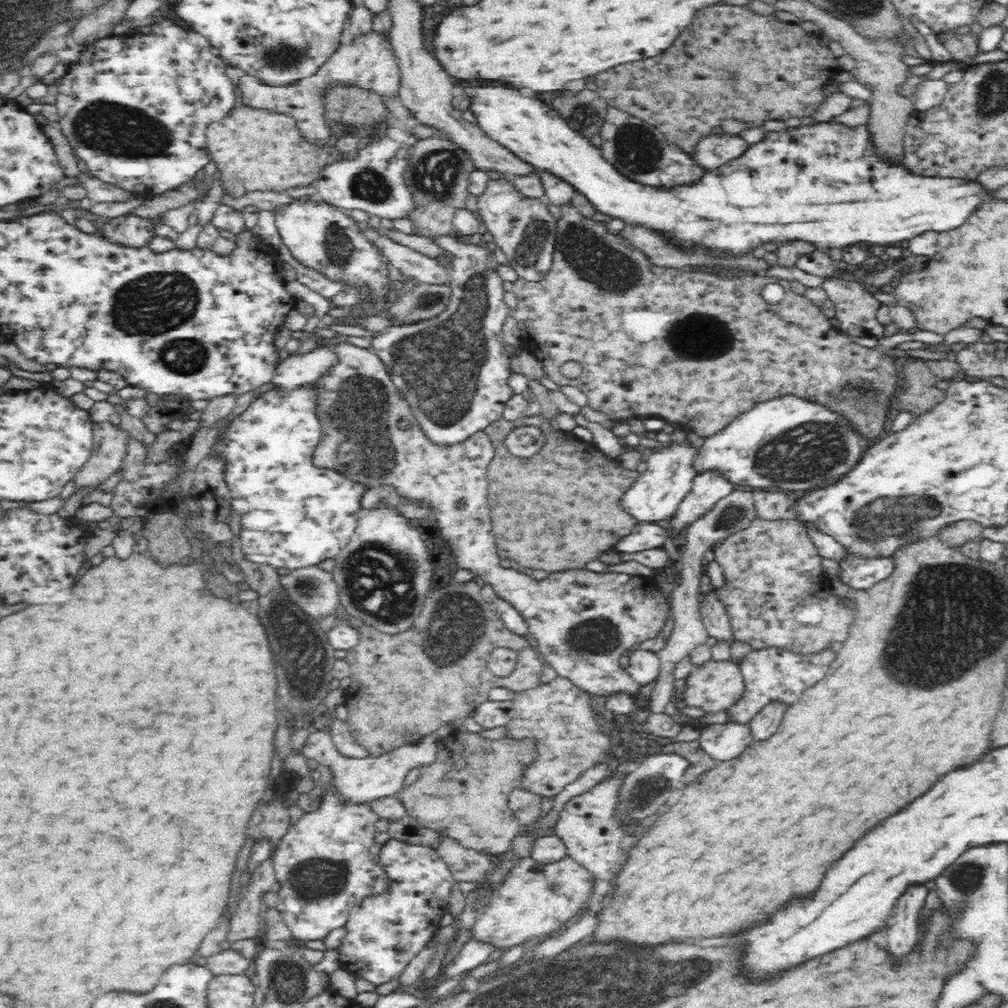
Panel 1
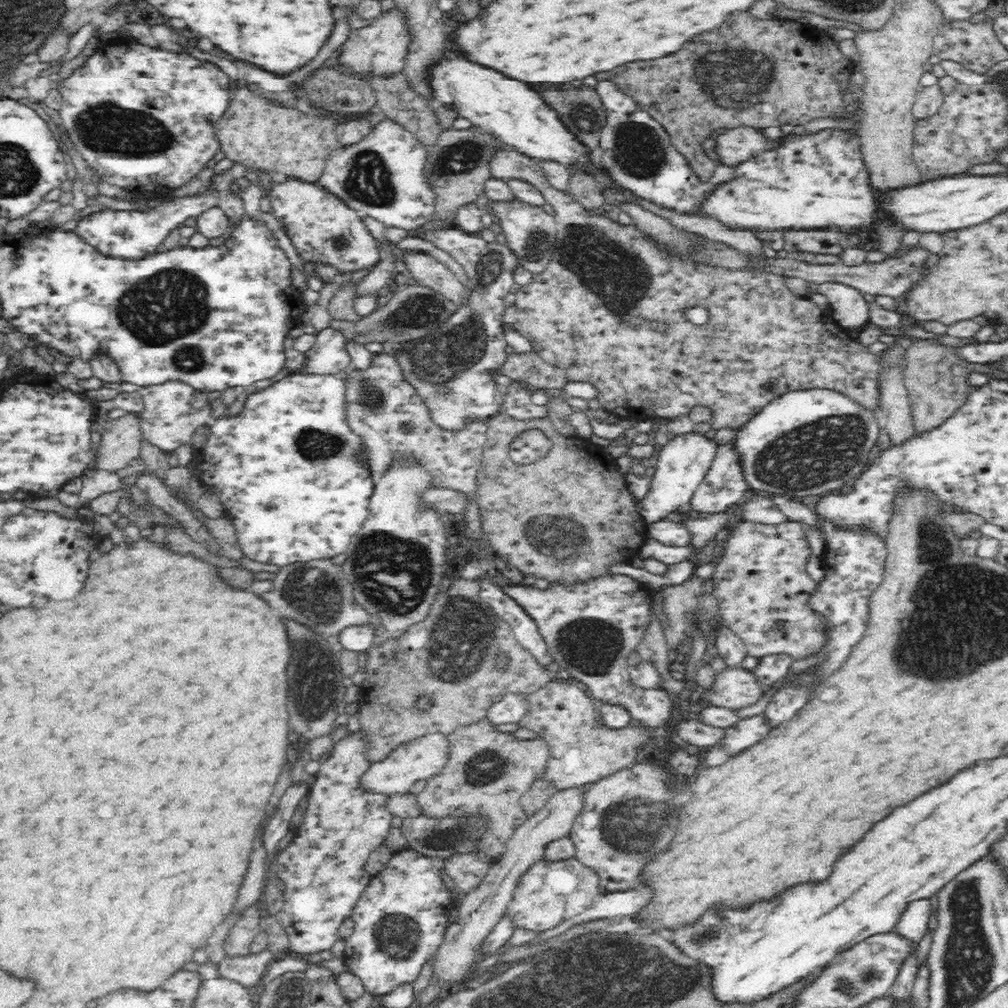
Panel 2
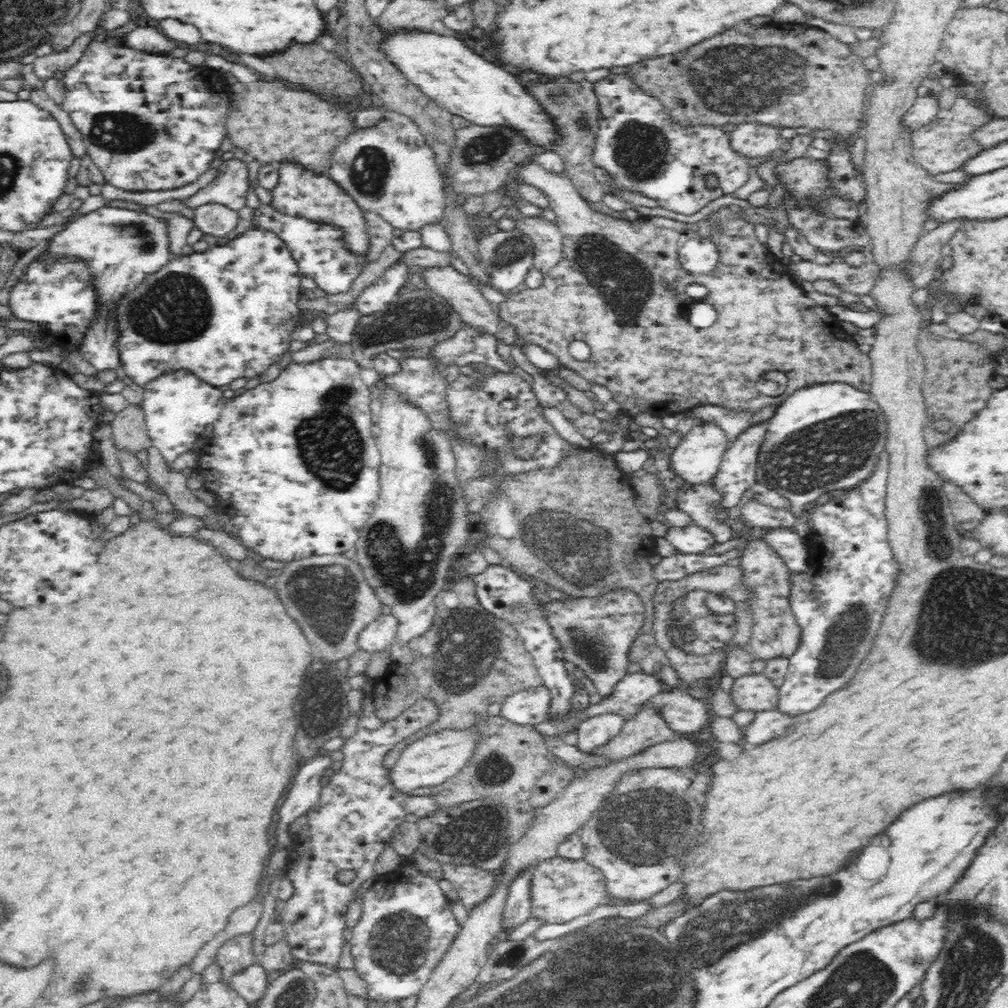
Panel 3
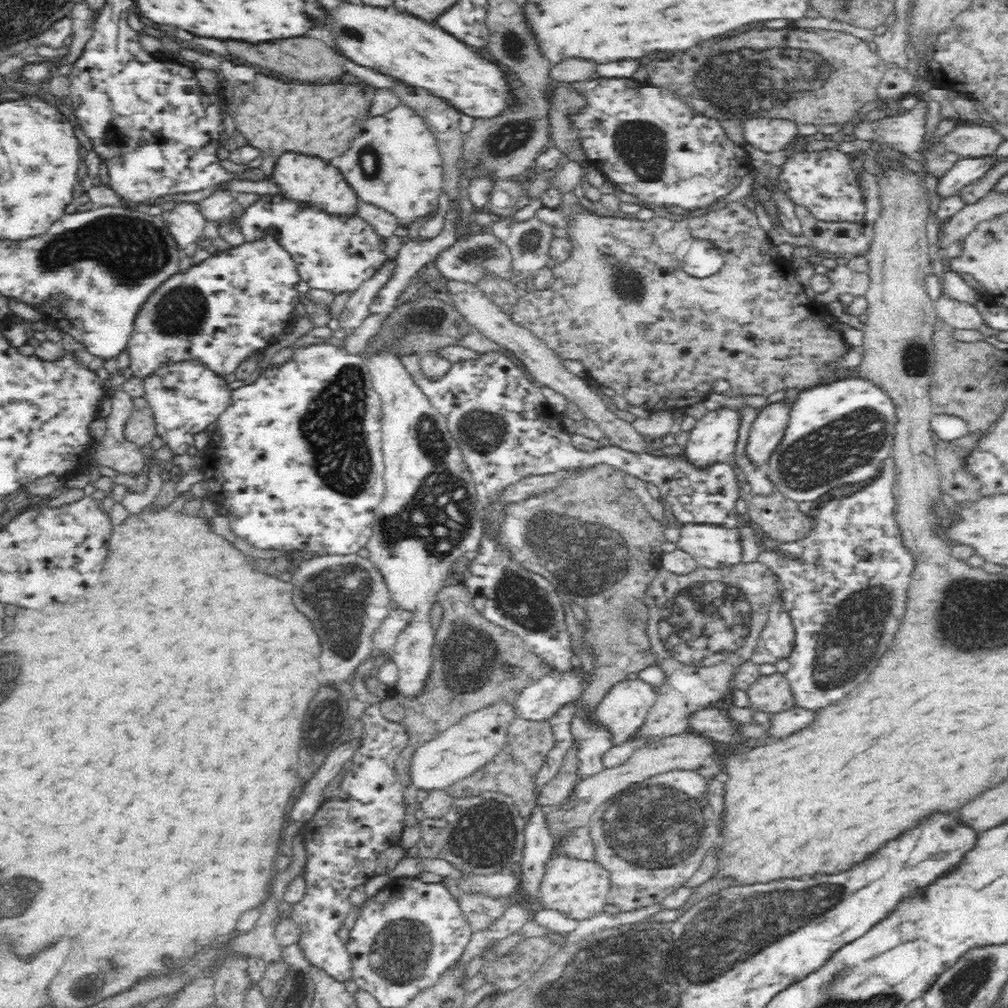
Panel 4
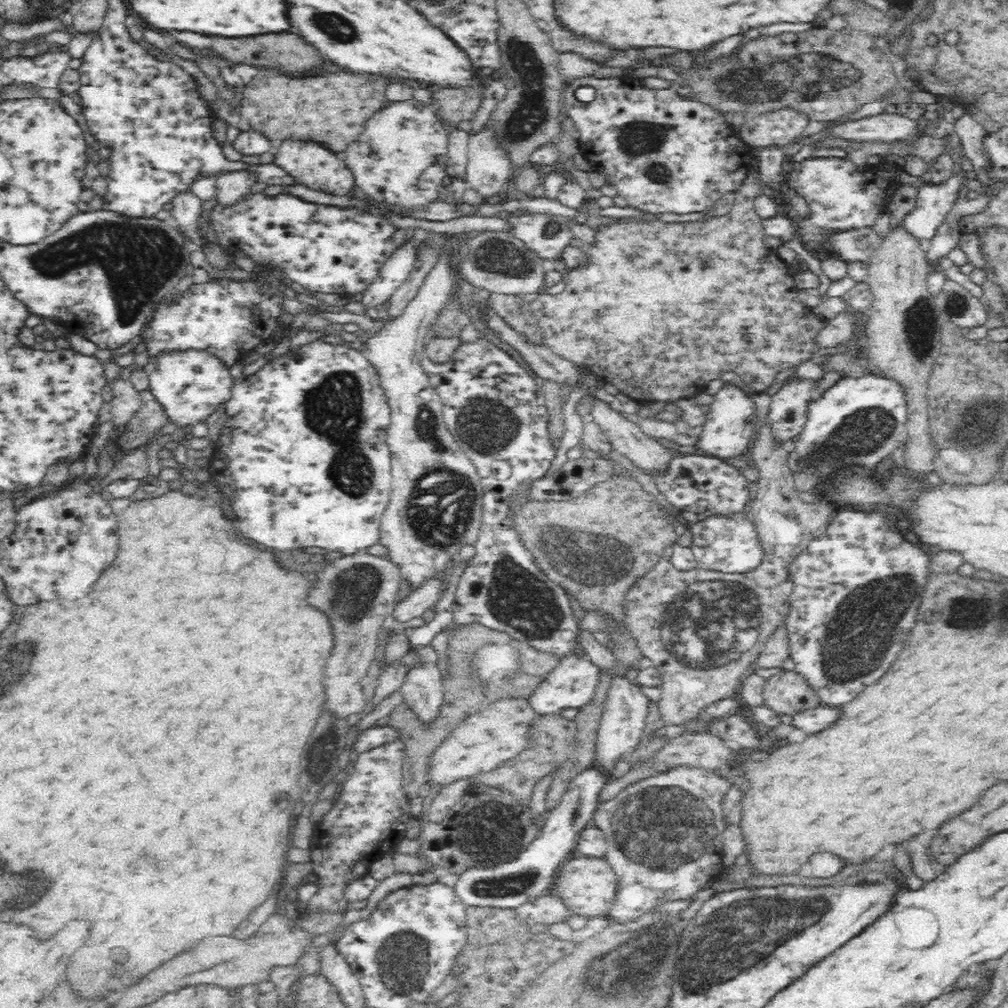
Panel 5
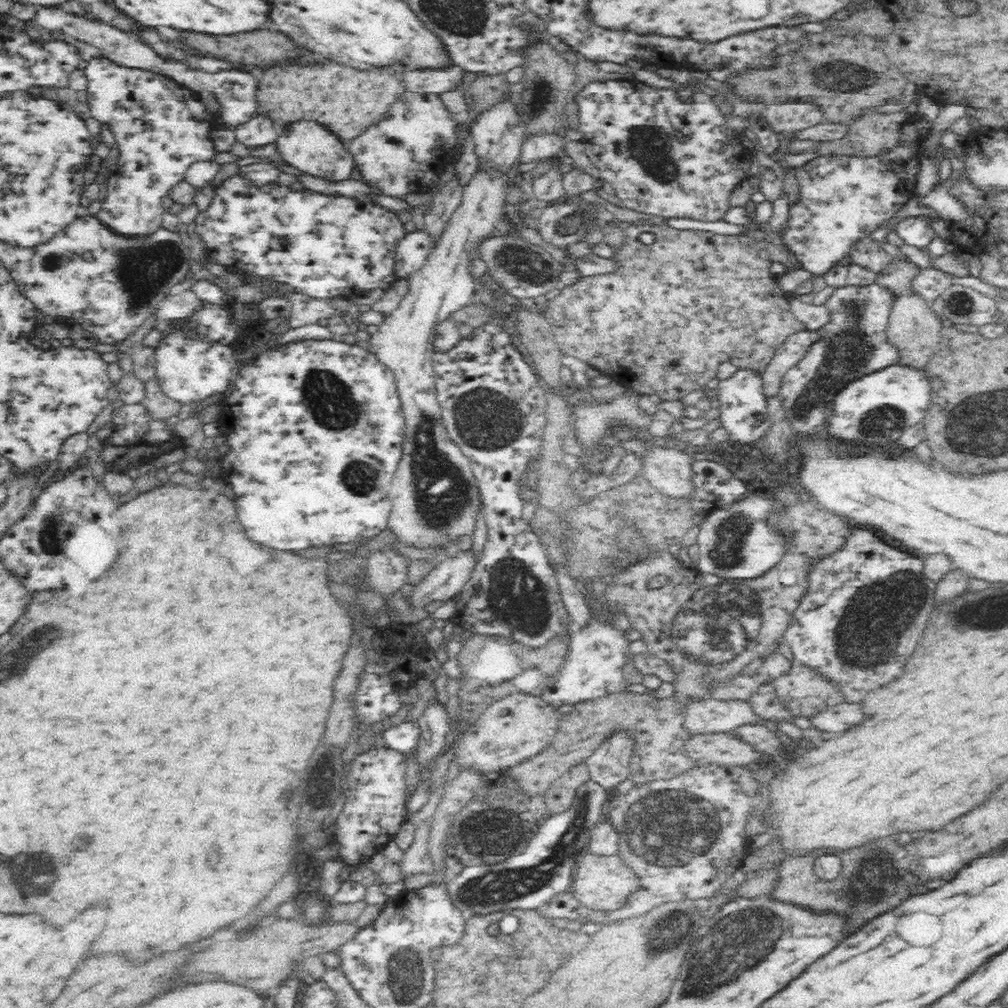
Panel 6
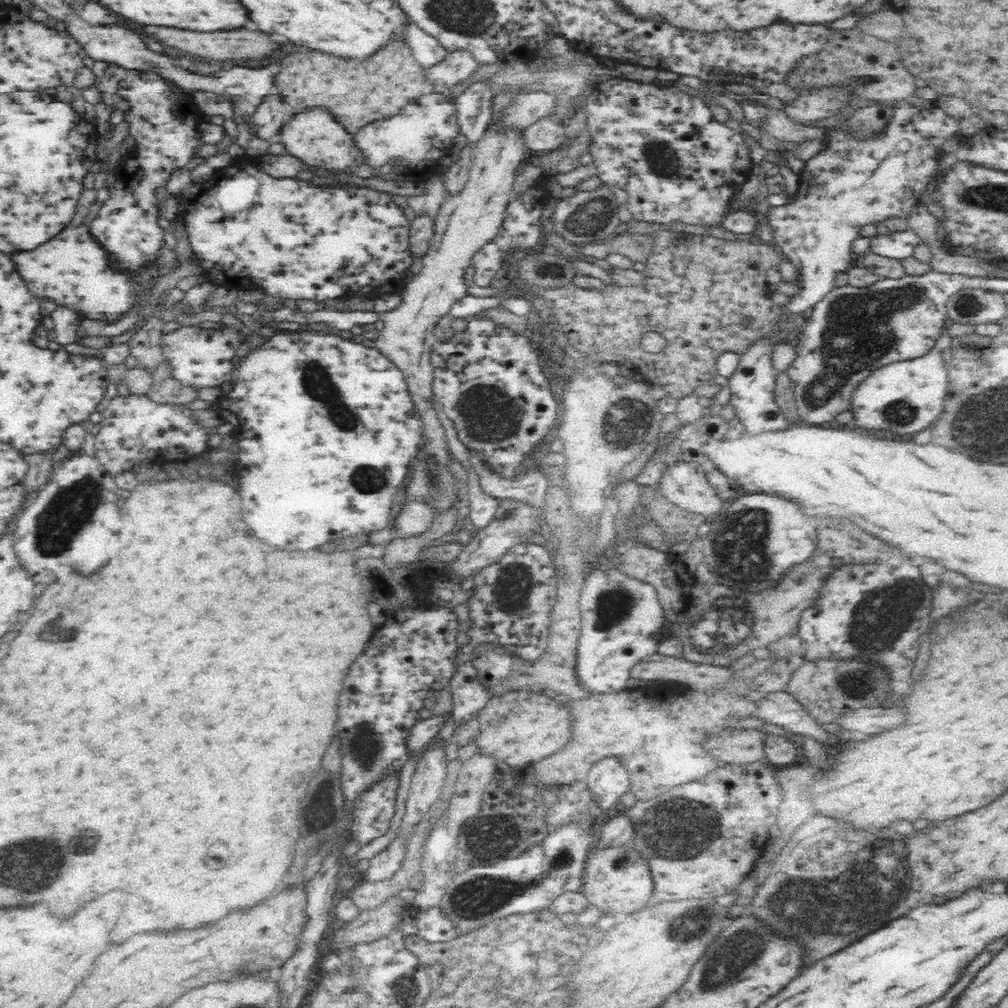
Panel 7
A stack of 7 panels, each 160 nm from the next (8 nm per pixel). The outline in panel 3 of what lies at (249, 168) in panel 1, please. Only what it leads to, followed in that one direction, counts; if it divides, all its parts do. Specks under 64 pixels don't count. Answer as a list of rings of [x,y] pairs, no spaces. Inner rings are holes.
[[[278,82],[232,84],[226,121],[227,136],[236,148],[262,164],[296,160],[310,170],[322,172],[330,166],[334,148],[354,130],[350,112],[340,102],[328,102],[320,94],[298,92]]]

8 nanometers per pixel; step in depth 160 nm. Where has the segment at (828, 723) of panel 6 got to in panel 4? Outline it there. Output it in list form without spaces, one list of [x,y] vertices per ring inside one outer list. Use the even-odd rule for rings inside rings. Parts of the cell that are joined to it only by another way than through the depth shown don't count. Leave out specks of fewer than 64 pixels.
[[[794,707],[790,710],[772,714],[772,727],[764,727],[764,731],[776,739],[782,739],[792,734],[811,728],[816,720],[818,711],[808,710],[802,707]]]

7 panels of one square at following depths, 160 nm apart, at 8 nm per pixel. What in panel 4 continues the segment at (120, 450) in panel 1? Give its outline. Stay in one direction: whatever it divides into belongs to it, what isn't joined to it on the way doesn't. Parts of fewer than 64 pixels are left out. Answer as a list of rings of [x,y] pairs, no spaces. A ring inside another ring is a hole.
[[[136,397],[133,415],[124,426],[124,437],[138,449],[146,446],[154,436],[157,436],[156,424],[150,403],[146,397]]]

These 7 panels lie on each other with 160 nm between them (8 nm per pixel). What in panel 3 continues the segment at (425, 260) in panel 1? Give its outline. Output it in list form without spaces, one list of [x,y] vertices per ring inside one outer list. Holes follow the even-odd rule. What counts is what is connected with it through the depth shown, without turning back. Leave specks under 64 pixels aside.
[[[423,268],[424,280],[427,288],[438,293],[463,319],[466,327],[475,329],[481,334],[488,334],[498,340],[498,342],[506,343],[514,348],[526,348],[530,342],[525,340],[517,329],[505,322],[499,315],[496,305],[489,302],[482,294],[482,290],[472,284],[465,275],[458,273],[454,268]]]

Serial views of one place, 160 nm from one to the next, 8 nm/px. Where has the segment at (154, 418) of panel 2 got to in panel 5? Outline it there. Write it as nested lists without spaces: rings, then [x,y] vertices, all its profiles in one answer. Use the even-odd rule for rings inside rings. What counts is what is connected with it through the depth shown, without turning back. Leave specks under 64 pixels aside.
[[[198,349],[160,351],[142,365],[149,378],[149,389],[164,405],[169,421],[177,427],[194,426],[195,421],[208,417],[214,409],[230,398],[234,378],[230,365],[214,353]]]

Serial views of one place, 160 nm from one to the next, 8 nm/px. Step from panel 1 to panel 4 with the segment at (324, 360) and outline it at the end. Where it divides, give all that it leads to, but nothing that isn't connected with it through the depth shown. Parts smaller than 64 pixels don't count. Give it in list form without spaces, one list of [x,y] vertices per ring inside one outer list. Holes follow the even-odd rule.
[[[387,260],[385,264],[380,267],[372,278],[365,280],[359,287],[351,293],[348,298],[348,304],[339,316],[340,327],[346,331],[347,334],[353,333],[364,318],[370,312],[370,306],[374,302],[374,298],[380,294],[380,290],[388,284],[390,276],[394,276],[397,263],[395,260]]]

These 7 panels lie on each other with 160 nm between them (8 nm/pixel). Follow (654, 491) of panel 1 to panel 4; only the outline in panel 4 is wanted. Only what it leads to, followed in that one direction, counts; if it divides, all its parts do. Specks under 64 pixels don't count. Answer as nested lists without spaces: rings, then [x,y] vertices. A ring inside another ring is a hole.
[[[722,406],[718,410],[708,411],[707,414],[697,420],[694,428],[689,431],[689,439],[684,446],[688,461],[702,467],[730,461],[736,452],[741,422],[741,410],[732,410],[732,408]]]

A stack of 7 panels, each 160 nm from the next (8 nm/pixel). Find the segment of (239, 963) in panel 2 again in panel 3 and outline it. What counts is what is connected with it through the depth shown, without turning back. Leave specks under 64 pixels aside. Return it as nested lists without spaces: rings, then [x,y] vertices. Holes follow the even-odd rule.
[[[257,961],[247,970],[236,974],[236,977],[232,978],[230,987],[238,993],[240,998],[244,999],[250,1006],[255,1007],[264,996],[269,980],[263,966]]]

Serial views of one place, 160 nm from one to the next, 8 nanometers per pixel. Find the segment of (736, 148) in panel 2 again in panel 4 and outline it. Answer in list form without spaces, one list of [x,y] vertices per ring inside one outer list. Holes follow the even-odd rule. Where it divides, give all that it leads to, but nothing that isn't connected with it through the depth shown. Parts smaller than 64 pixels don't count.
[[[758,116],[742,122],[743,138],[758,150],[776,152],[798,137],[798,122],[796,119]]]

